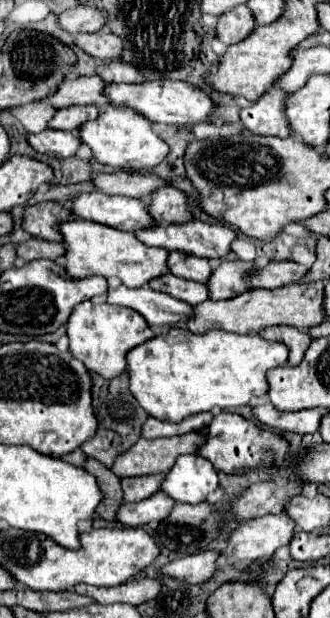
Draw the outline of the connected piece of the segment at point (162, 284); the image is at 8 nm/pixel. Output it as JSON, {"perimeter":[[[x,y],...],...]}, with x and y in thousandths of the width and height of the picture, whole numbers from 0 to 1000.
{"perimeter":[[[524,443],[482,447],[476,453],[458,453],[452,463],[458,463],[464,469],[518,476],[518,479],[530,479],[536,485],[573,489],[573,492],[585,492],[585,495],[633,485],[633,466],[627,466],[627,460],[603,460],[603,456],[585,456],[585,453],[555,453],[555,450],[536,450],[536,447],[524,447]]]}

